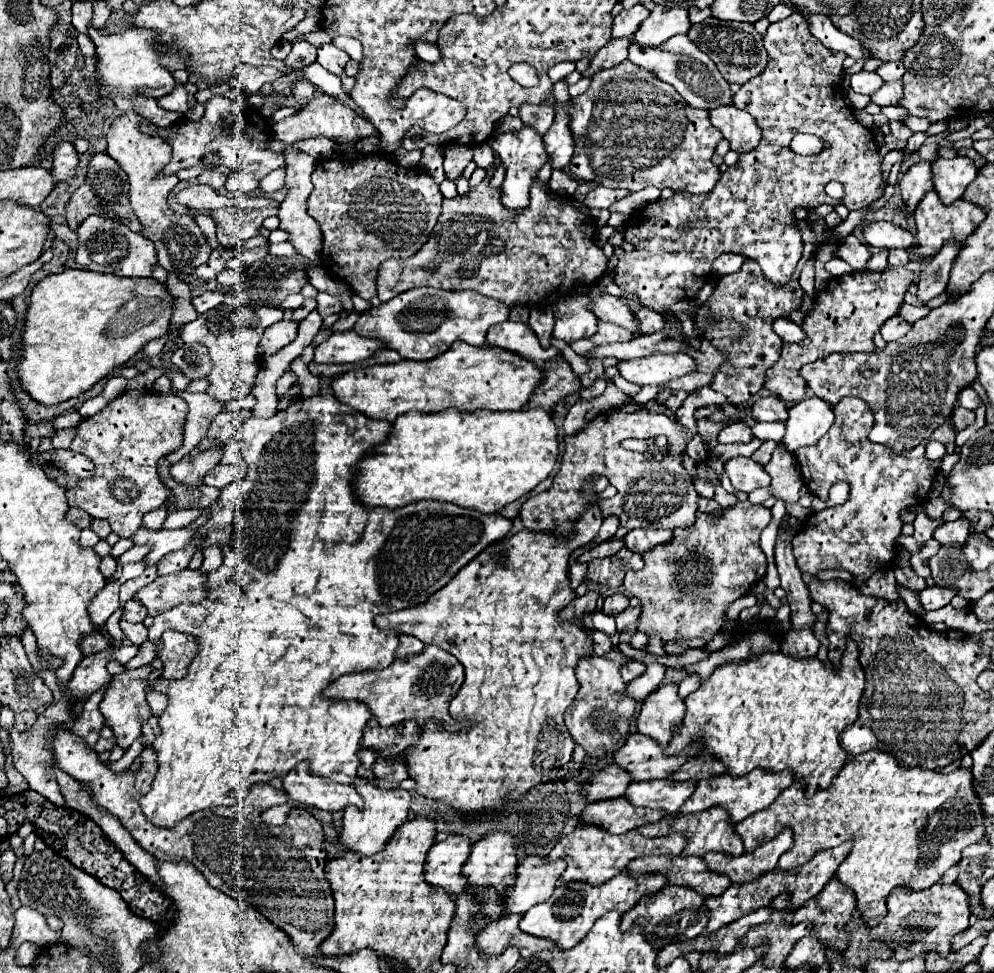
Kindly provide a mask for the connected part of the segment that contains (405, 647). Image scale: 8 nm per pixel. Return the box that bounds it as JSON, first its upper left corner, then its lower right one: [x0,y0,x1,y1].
[396,636,424,658]

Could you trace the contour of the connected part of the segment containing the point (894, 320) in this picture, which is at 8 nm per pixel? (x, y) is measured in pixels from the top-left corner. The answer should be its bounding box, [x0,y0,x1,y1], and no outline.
[880,314,910,342]

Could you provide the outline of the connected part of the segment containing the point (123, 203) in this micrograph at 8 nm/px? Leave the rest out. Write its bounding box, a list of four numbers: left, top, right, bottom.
[66,154,140,232]

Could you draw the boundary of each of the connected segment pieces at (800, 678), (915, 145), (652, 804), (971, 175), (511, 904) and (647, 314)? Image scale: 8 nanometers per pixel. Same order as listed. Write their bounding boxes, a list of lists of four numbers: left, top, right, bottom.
[[666,640,864,796],[904,132,928,158],[624,780,696,814],[932,156,976,204],[502,856,564,914],[634,306,664,336]]

